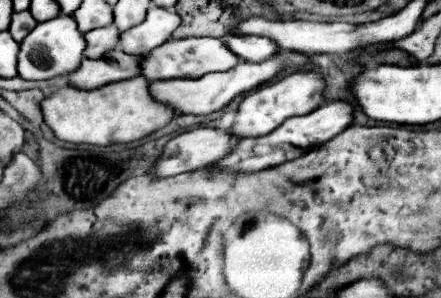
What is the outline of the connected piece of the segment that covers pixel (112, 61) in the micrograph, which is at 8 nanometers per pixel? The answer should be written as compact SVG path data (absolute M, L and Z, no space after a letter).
M118 49L102 59L82 59L80 67L68 75L68 83L76 89L98 89L102 85L130 79L138 75L138 57L128 57Z

